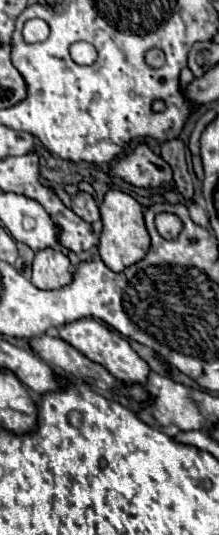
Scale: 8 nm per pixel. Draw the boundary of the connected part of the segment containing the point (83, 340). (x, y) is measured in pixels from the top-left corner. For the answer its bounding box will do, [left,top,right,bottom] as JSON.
[58,318,150,384]

